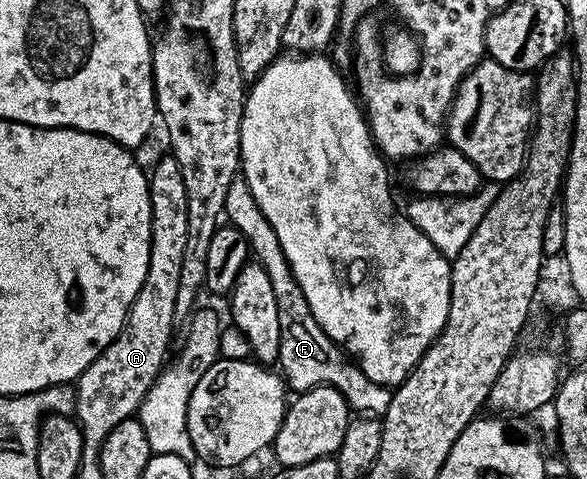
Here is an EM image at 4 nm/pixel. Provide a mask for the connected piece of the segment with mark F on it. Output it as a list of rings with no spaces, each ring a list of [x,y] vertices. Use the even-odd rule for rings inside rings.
[[[243,176],[233,180],[227,188],[223,214],[230,225],[243,232],[254,259],[261,263],[271,279],[271,288],[274,289],[275,304],[279,311],[280,356],[277,362],[286,385],[297,394],[317,386],[333,386],[347,400],[354,413],[383,416],[393,399],[392,389],[375,384],[356,363],[347,359],[345,352],[323,332],[290,270],[289,261],[283,254],[275,230],[267,223],[262,209],[255,203],[250,186]]]

